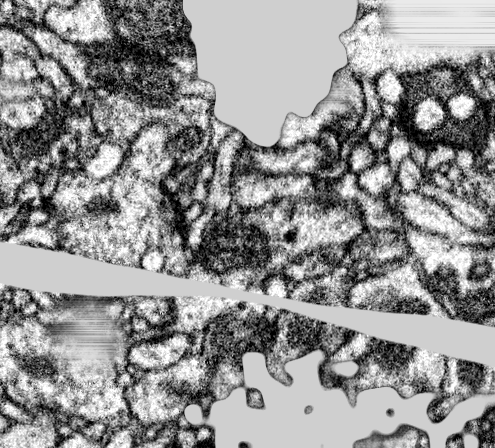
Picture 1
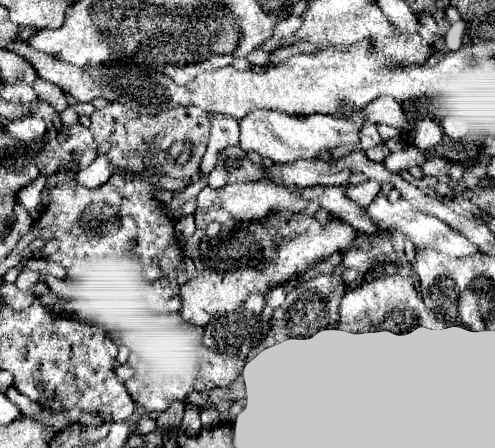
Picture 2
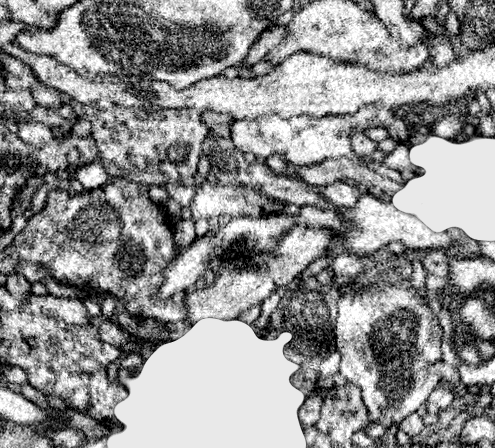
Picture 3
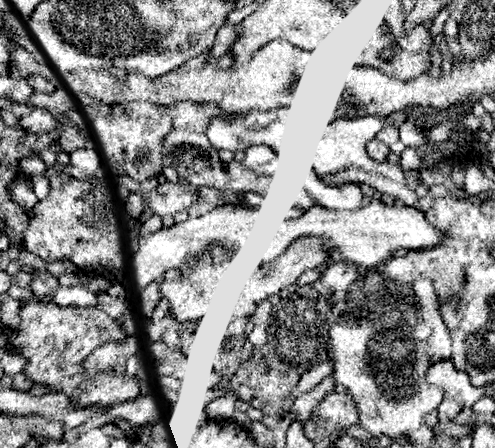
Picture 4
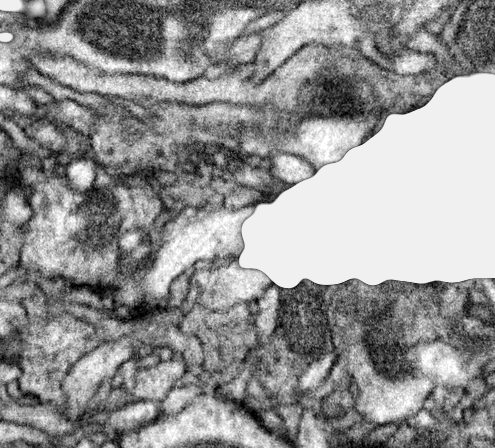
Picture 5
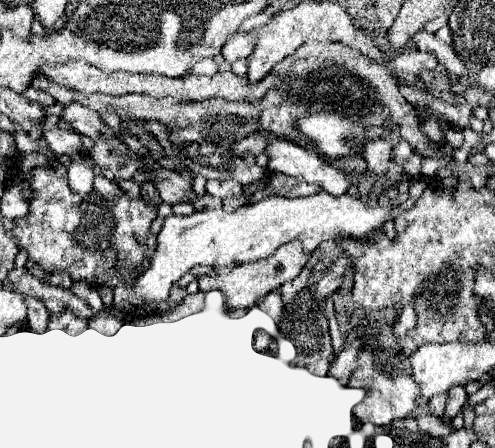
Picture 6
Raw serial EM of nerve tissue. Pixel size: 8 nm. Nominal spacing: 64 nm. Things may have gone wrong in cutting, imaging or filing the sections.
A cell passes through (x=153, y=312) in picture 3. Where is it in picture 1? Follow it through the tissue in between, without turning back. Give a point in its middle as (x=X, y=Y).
(x=106, y=223)

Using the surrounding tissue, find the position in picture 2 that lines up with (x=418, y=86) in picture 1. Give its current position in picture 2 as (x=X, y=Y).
(x=414, y=107)

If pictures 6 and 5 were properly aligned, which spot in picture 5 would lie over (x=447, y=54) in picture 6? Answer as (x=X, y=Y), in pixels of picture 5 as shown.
(x=448, y=56)

